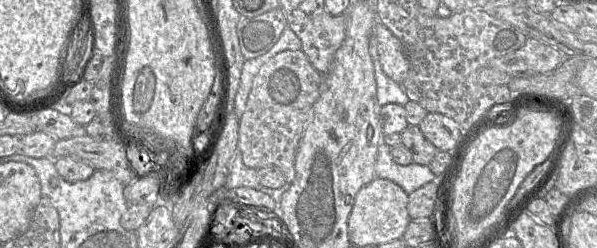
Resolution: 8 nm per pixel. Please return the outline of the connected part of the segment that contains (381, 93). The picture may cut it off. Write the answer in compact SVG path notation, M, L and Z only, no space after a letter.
M371 34L369 40L369 54L373 61L374 74L376 81L376 96L380 106L388 103L396 103L404 106L409 100L403 87L390 79L383 72L377 51L377 42Z

